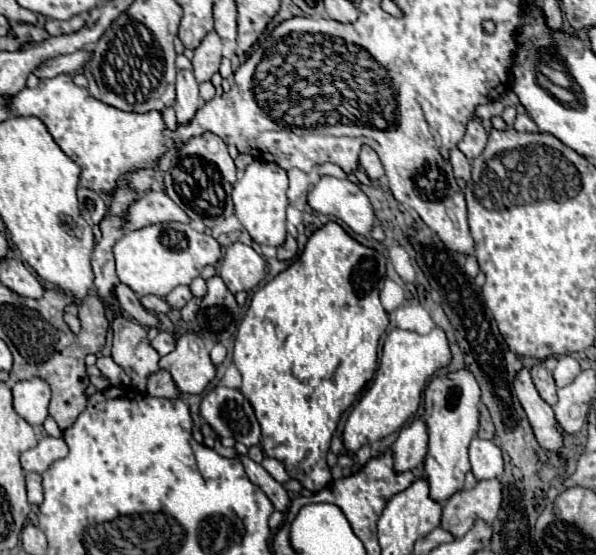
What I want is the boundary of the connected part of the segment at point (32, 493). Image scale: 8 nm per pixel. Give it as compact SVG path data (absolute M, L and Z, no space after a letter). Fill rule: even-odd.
M26 473L26 489L28 501L34 505L42 503L42 477L38 473Z

